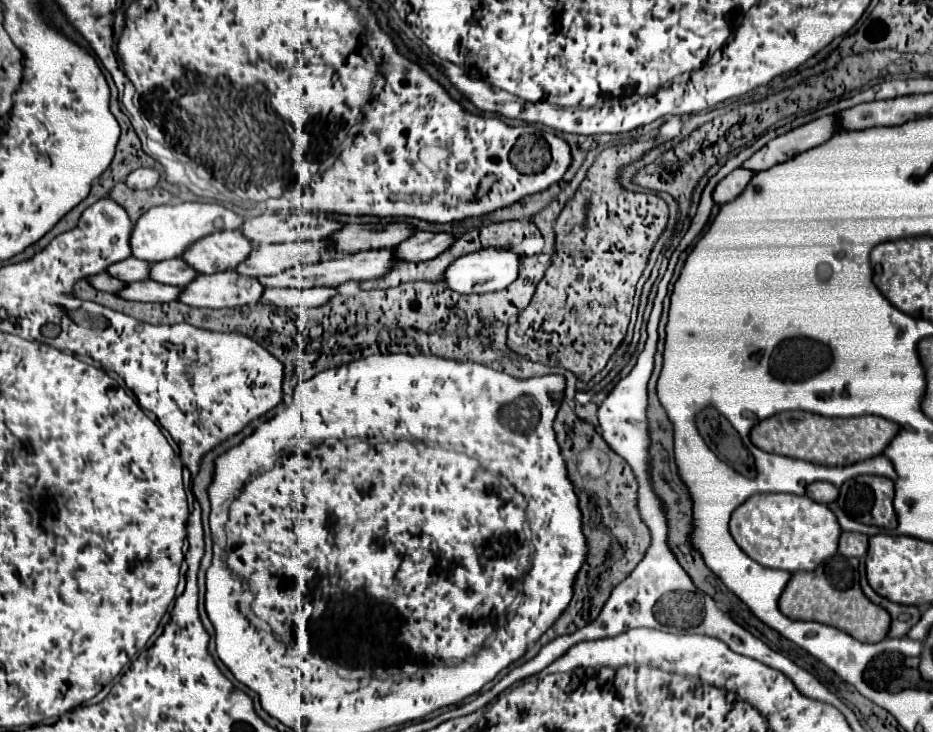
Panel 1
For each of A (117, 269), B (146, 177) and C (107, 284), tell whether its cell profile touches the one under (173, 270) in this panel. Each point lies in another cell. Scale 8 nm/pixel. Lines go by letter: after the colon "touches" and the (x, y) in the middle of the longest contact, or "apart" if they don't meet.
A: touches (149, 270)
B: apart
C: apart

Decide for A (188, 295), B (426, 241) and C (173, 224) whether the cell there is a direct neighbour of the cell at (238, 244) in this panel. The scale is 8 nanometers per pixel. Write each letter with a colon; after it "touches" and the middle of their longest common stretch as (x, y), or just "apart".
A: touches (215, 272)
B: apart
C: touches (207, 235)

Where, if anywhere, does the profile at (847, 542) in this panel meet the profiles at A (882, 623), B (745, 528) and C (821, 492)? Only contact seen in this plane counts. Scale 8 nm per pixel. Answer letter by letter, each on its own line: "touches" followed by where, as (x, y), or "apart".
A: touches (843, 555)
B: touches (838, 541)
C: apart

